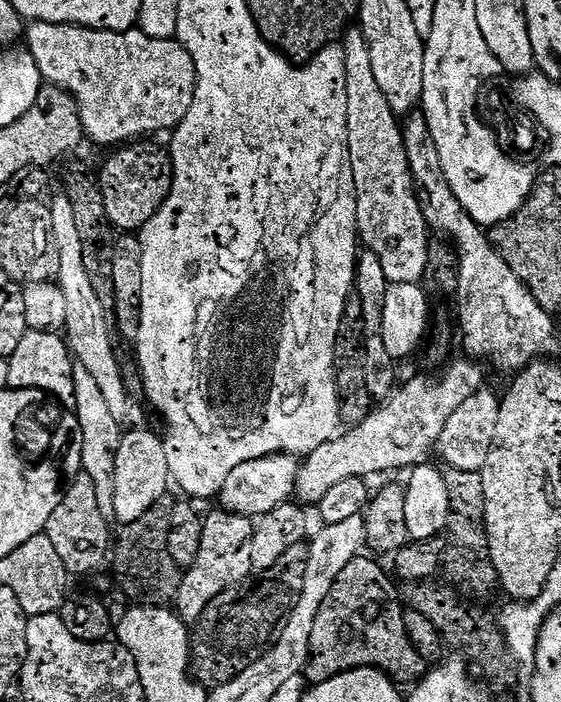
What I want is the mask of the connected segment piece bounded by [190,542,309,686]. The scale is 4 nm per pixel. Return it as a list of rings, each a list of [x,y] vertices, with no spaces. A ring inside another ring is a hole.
[[[304,542],[290,546],[290,550],[286,550],[286,554],[282,554],[282,558],[257,579],[260,581],[256,589],[249,586],[227,588],[199,613],[200,629],[197,632],[195,629],[190,640],[192,668],[198,673],[199,683],[219,686],[230,682],[242,669],[258,662],[258,658],[275,644],[302,594],[308,550],[309,545]],[[210,634],[212,644],[208,644]]]

